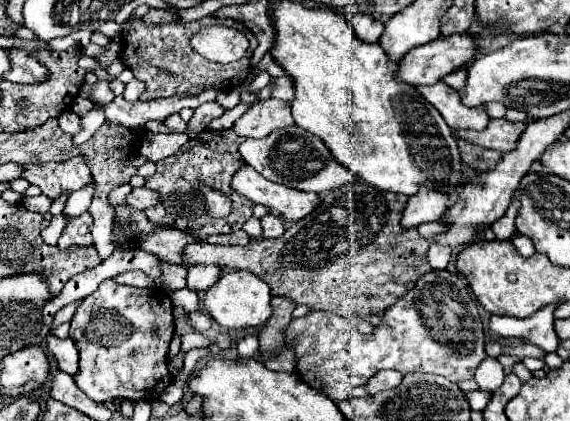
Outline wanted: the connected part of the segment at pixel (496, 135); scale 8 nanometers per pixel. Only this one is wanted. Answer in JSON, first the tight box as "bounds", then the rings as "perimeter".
{"bounds":[455,119,527,153],"perimeter":[[[493,119],[485,131],[455,131],[457,137],[481,145],[481,147],[489,147],[495,149],[499,153],[507,153],[515,147],[519,135],[523,133],[527,121],[525,123],[511,123],[507,119]]]}

